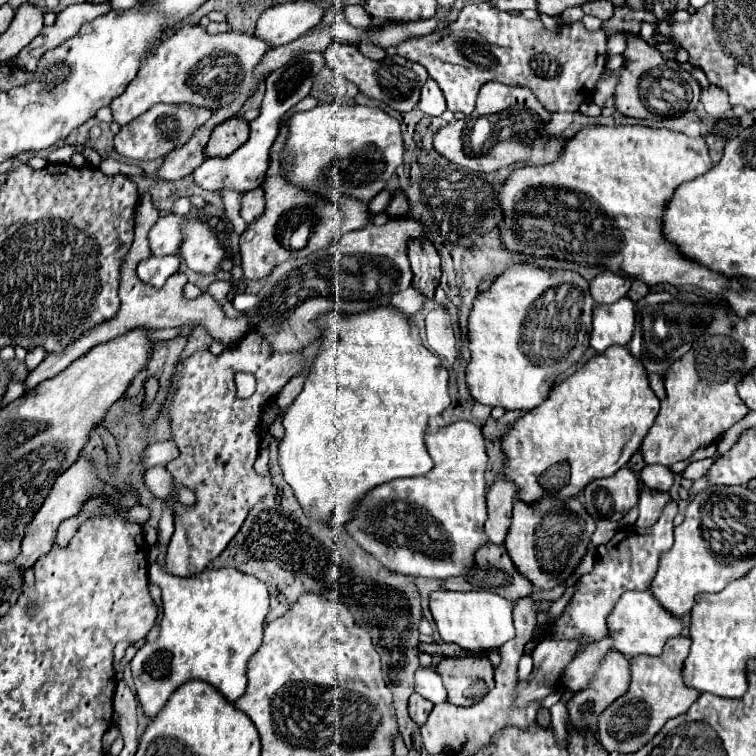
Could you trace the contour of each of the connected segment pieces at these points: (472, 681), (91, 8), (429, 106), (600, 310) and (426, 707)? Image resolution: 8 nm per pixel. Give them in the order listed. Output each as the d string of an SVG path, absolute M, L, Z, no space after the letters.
M449 656L437 664L447 690L447 702L471 706L493 688L493 666L487 658Z
M83 2L83 4L75 4L65 8L63 12L57 14L57 20L53 26L43 26L41 34L21 50L21 54L15 58L15 64L21 70L33 72L37 66L37 60L49 50L55 48L57 44L63 44L67 38L75 36L75 32L79 32L81 24L107 14L111 10L111 2L101 2L101 4L91 4L91 2Z
M427 80L425 88L421 90L421 102L419 102L419 108L429 114L429 116L441 116L447 106L445 106L445 96L441 92L441 88L437 86L435 80Z
M625 296L613 304L601 304L593 310L591 348L601 354L609 346L627 346L633 336L635 304Z
M413 694L413 696L409 698L409 714L411 714L411 720L413 720L417 726L423 726L423 724L425 724L431 708L433 708L433 704L429 704L429 700L425 700L423 696Z

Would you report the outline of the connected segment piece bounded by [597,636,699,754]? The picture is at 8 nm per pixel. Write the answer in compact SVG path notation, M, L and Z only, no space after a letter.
M675 636L665 642L661 656L633 656L631 658L631 682L629 690L619 696L613 704L605 708L599 716L599 742L607 752L617 750L619 754L637 752L643 744L653 740L653 736L665 726L669 718L675 718L689 710L697 700L699 692L685 688L681 682L681 668L685 656L689 654L689 638Z

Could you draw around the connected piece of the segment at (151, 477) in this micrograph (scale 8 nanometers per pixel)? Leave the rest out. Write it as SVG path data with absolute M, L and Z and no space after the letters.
M153 466L153 468L149 468L147 474L145 474L145 484L161 500L167 500L169 494L173 492L173 476L167 472L165 466Z

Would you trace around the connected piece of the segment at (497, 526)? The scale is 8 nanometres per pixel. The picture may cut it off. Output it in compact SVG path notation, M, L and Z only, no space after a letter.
M499 476L487 494L487 522L483 530L491 544L505 542L511 524L513 500L515 500L513 484L509 484L509 480Z

